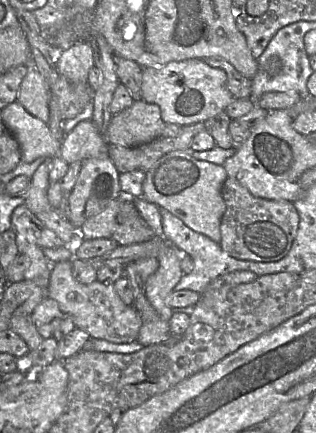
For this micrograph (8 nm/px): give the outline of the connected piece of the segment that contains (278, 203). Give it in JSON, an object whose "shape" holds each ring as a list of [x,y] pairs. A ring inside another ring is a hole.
{"shape":[[[230,177],[223,184],[222,197],[225,212],[220,224],[219,245],[226,253],[235,259],[255,262],[277,262],[289,253],[300,222],[292,202],[255,197]]]}

